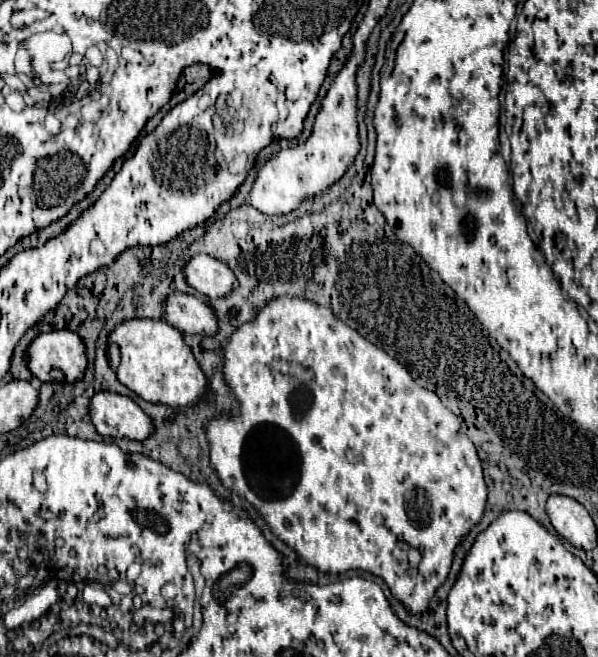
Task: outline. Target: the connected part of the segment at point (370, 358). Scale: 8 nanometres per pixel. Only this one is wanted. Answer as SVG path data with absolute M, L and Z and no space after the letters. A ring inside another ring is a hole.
M292 296L276 298L268 302L252 322L242 324L232 334L230 344L226 346L224 378L230 384L236 398L240 400L240 414L228 418L218 416L206 428L208 442L210 442L210 462L216 468L222 484L228 486L232 492L238 492L244 500L248 500L266 518L272 532L300 554L302 562L316 566L320 572L330 570L332 574L346 572L352 568L362 568L366 572L378 574L388 584L392 596L398 598L410 612L422 612L428 606L428 600L434 596L434 592L444 584L452 566L454 548L480 522L486 506L486 484L482 478L482 466L476 456L474 444L466 438L466 434L460 432L460 420L440 402L440 398L432 390L418 386L400 362L390 358L378 346L370 344L356 330L342 324L332 314L330 308L312 304L310 300L304 298L292 298ZM272 360L284 360L286 364L298 366L302 372L308 374L296 376L296 374L274 372L270 370ZM402 542L416 546L420 550L422 560L416 566L408 562Z

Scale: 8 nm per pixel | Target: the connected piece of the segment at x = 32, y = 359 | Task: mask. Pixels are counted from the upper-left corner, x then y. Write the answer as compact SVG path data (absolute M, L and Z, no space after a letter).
M52 330L34 338L28 350L28 368L40 382L50 382L52 370L64 372L64 382L76 382L86 372L84 340L72 330Z

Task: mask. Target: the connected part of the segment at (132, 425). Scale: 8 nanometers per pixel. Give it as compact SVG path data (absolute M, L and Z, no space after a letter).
M98 392L90 402L90 418L98 434L110 438L146 440L154 432L152 418L128 396Z

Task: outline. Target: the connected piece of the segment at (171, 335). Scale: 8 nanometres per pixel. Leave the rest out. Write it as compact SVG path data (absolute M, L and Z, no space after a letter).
M140 320L122 322L110 334L110 342L120 348L120 366L114 368L118 380L134 390L140 398L166 404L172 408L178 406L196 406L204 402L210 392L210 380L200 368L198 360L192 354L192 348L184 342L182 332L170 326L166 320Z

